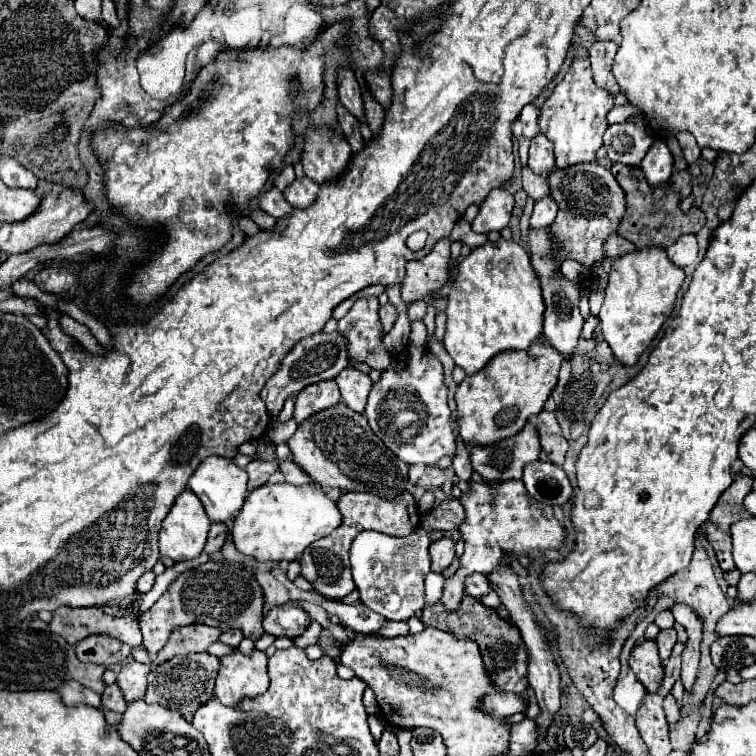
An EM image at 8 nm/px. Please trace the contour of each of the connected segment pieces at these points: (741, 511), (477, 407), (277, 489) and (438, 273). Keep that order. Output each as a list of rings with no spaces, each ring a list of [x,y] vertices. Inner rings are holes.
[[[735,474],[733,484],[721,494],[717,500],[713,512],[709,514],[709,520],[701,526],[703,534],[707,536],[709,544],[713,546],[719,566],[723,572],[735,570],[733,558],[731,558],[731,536],[729,528],[733,522],[745,520],[751,514],[743,506],[743,498],[753,490],[753,478],[745,474]]]
[[[535,342],[529,350],[509,350],[497,354],[481,372],[467,376],[455,392],[459,436],[465,444],[493,444],[521,432],[529,416],[541,412],[557,384],[563,356],[545,342]]]
[[[287,482],[263,484],[261,488],[255,488],[247,494],[241,512],[233,522],[231,538],[241,554],[257,562],[293,562],[301,558],[303,550],[311,542],[327,536],[339,524],[341,514],[337,504],[329,500],[319,486],[293,486]]]
[[[441,238],[425,258],[411,260],[407,264],[407,276],[401,284],[403,302],[423,300],[441,290],[449,278],[449,258],[451,242],[449,238]]]

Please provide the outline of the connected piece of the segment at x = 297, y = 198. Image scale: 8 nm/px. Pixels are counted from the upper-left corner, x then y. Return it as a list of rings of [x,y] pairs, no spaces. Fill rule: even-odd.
[[[309,178],[295,180],[283,194],[285,194],[285,200],[287,200],[293,208],[305,210],[305,208],[309,208],[309,206],[317,200],[317,196],[319,196],[319,184],[315,184],[315,182],[309,180]]]

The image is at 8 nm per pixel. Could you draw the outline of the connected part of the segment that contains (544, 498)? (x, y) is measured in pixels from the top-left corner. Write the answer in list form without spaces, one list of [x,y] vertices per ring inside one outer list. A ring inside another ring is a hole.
[[[533,462],[523,468],[523,482],[531,496],[535,496],[541,504],[563,506],[573,498],[573,488],[563,468],[551,462]]]

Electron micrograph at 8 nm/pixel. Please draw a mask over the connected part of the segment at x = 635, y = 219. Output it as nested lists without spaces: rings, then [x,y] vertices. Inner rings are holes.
[[[613,164],[611,168],[613,176],[617,178],[617,182],[621,184],[621,188],[625,190],[627,194],[627,214],[619,226],[619,234],[627,240],[631,240],[635,244],[637,250],[643,250],[643,248],[651,248],[651,246],[657,246],[657,248],[667,248],[671,246],[679,236],[683,234],[695,234],[697,230],[703,228],[705,224],[705,214],[693,204],[691,210],[687,214],[681,212],[679,208],[679,194],[675,194],[671,190],[669,184],[663,184],[659,188],[651,188],[641,172],[641,168],[631,168],[631,166],[623,166],[623,164]]]

